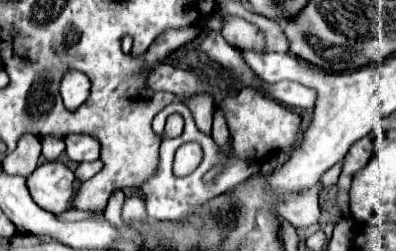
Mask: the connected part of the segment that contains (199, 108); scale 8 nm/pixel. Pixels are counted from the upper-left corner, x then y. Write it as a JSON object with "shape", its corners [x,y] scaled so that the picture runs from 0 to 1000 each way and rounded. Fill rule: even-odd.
{"shape":[[[505,375],[505,382],[490,382],[490,390],[470,398],[470,422],[485,430],[485,454],[495,470],[495,502],[515,534],[530,534],[530,518],[535,518],[535,462],[540,462],[535,390],[520,382],[520,375]]]}

